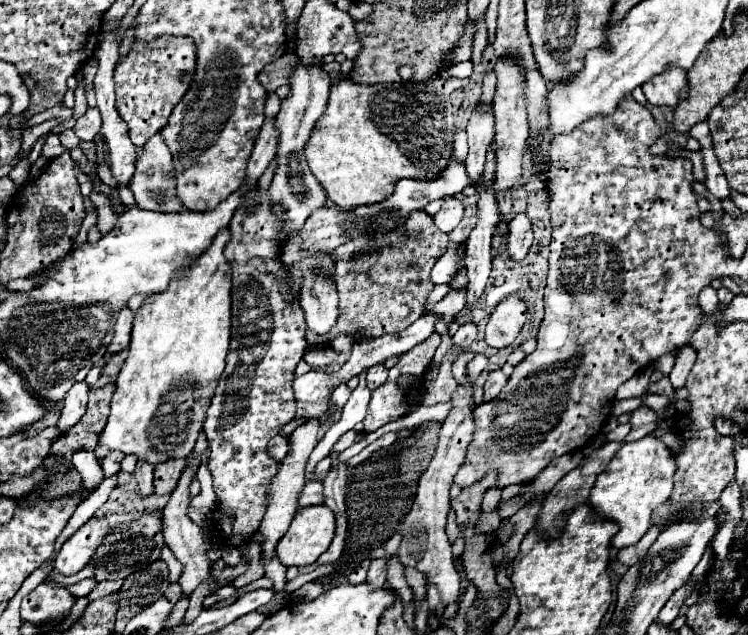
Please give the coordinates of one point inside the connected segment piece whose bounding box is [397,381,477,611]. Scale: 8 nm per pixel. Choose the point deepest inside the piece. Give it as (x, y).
(425, 547)

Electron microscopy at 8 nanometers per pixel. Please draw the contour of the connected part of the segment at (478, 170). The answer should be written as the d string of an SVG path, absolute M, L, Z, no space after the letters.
M473 111L465 131L469 135L469 155L465 161L467 175L481 177L483 165L485 165L485 153L487 153L487 147L493 143L493 133L495 133L493 113Z

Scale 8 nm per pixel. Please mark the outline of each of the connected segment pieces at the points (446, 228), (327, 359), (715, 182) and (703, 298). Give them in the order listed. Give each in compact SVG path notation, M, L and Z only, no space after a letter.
M445 197L443 209L439 209L437 215L433 215L433 223L443 233L451 233L461 219L463 219L463 205L455 197Z
M330 346L325 348L316 348L305 351L303 360L312 368L323 368L335 362L339 357L337 353Z
M707 175L705 185L707 185L707 189L711 191L711 195L717 197L719 201L731 199L731 189L729 189L729 185L727 185L725 175Z
M705 287L703 293L699 295L699 301L701 301L701 309L703 309L703 311L711 311L711 313L715 313L715 309L719 307L717 291L715 291L713 287Z

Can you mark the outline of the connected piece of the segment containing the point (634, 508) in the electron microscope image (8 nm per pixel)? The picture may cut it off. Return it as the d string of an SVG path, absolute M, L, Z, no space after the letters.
M651 433L639 441L623 443L615 459L611 459L607 469L597 477L589 501L597 513L609 517L621 527L621 531L611 541L615 549L635 545L643 537L643 533L651 527L653 509L665 503L673 491L675 469L677 465L673 453L657 437L657 433Z

